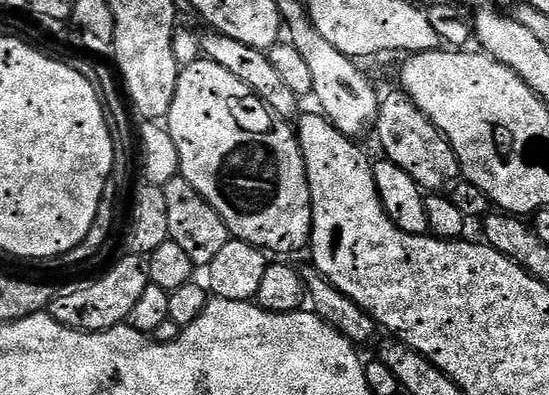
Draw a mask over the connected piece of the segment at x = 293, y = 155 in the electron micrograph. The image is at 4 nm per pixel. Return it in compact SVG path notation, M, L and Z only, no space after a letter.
M201 57L194 61L194 65L181 70L176 88L174 89L174 101L170 105L166 116L166 126L174 145L178 149L178 161L180 162L180 175L198 189L198 193L208 204L222 217L222 221L228 226L229 236L233 239L241 239L250 245L259 247L265 253L271 253L276 257L292 257L295 251L300 251L309 246L312 238L312 198L310 197L310 185L306 177L306 165L300 152L300 142L296 140L296 132L287 122L274 120L274 113L259 99L251 89L246 86L241 79L234 77L230 69L222 69L222 65L214 65L214 61Z

